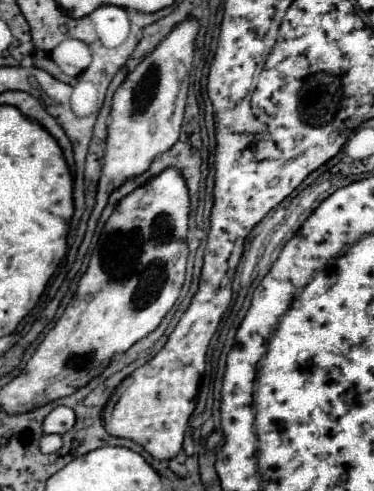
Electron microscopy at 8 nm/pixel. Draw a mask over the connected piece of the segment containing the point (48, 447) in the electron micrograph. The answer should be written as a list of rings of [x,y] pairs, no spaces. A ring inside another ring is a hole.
[[[43,435],[41,437],[41,451],[55,453],[61,449],[61,435]]]

